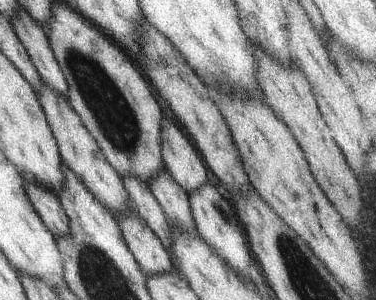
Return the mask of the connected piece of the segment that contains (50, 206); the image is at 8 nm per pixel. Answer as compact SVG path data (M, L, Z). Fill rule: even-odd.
M26 183L25 188L28 200L32 202L38 217L50 230L50 233L56 238L66 236L70 232L70 220L57 196L54 196L50 190L36 186L36 184Z

